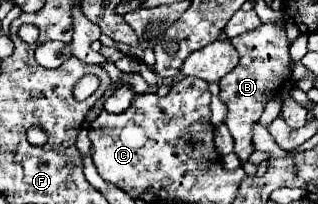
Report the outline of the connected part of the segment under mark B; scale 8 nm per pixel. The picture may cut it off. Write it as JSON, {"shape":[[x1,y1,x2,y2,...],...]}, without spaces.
{"shape":[[271,21,267,25,261,25,259,29,247,31,231,43,239,51,239,65,227,73,225,77,219,79,219,99,227,105,229,113,225,117,225,125,229,127,233,141,235,141,235,153,241,163,247,163,251,153,253,153,253,143,251,143,251,129,259,121,265,103,279,93,281,85,287,81,293,69,293,61,289,57,289,43,285,37,285,25,283,21]]}

